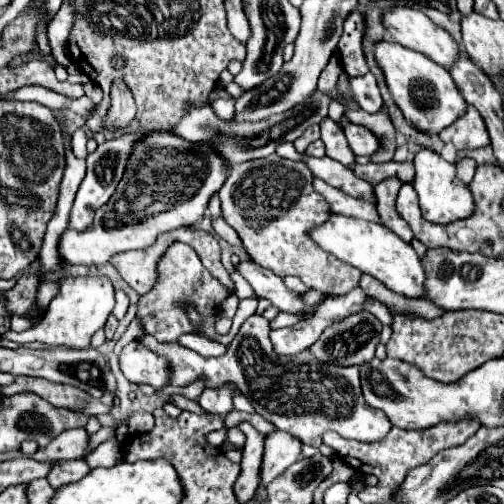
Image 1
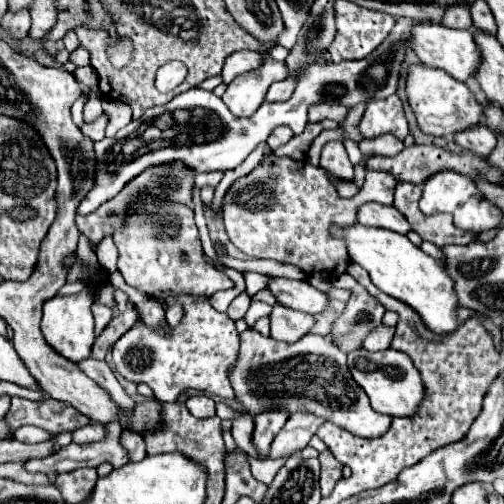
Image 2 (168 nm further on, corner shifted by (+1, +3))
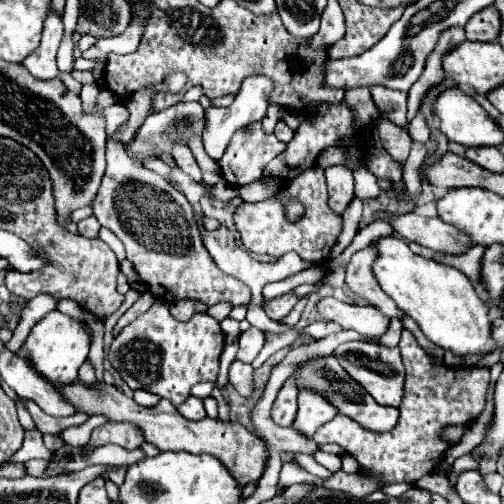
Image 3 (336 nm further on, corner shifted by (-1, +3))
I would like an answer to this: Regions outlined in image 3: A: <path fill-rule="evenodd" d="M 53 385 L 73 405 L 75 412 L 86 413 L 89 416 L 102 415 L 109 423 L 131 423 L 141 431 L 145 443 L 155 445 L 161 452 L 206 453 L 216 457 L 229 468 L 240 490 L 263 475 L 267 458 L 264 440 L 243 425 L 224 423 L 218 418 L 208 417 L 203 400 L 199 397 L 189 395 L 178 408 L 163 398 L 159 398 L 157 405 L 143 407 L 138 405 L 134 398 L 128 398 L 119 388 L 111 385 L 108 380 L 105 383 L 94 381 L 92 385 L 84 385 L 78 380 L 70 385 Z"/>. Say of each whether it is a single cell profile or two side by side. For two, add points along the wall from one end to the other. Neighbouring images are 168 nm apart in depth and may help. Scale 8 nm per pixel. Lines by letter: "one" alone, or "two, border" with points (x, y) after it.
A: two, border (177, 408), (184, 417), (189, 419), (198, 420), (207, 416)

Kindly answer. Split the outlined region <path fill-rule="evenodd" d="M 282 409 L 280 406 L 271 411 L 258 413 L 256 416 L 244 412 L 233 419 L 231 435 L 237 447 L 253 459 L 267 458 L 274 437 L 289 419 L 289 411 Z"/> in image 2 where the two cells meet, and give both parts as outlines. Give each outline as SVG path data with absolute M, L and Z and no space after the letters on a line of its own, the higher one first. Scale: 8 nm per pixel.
M282 407L271 411L264 411L254 416L255 426L252 443L260 452L261 458L267 458L276 434L286 424L289 419L289 411L282 411Z
M244 412L244 414L233 419L231 435L241 451L245 451L247 456L253 457L253 459L261 460L260 452L252 443L254 426L254 416L251 413Z

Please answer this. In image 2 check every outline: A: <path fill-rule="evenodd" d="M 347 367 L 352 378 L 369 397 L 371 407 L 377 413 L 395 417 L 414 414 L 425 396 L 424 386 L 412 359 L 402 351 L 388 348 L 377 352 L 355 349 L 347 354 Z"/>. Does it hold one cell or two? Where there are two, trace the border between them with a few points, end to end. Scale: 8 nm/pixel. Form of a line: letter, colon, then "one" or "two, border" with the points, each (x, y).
A: one

